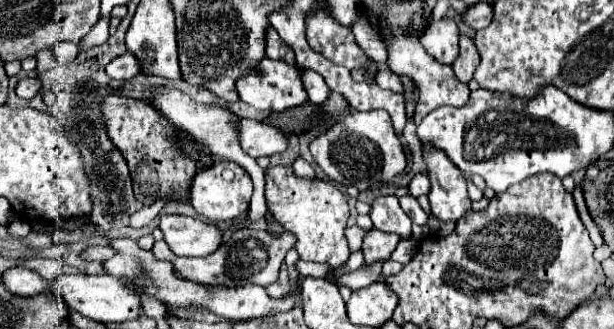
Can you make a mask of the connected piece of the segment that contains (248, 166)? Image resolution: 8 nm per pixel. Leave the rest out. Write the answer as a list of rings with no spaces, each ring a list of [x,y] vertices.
[[[159,89],[159,91],[155,93],[153,103],[155,103],[155,107],[157,107],[175,127],[179,127],[181,131],[187,131],[187,133],[193,135],[197,141],[203,141],[201,145],[207,147],[207,149],[209,149],[211,153],[215,153],[217,157],[239,163],[239,165],[251,175],[255,189],[253,189],[253,199],[251,199],[251,205],[249,205],[247,219],[249,219],[251,223],[257,223],[261,217],[265,217],[265,213],[267,213],[267,205],[265,205],[265,197],[263,197],[263,191],[265,191],[263,173],[265,173],[265,171],[257,165],[257,161],[255,161],[253,157],[249,157],[247,153],[243,153],[241,147],[239,147],[239,139],[237,139],[235,127],[233,127],[233,123],[235,123],[239,117],[235,117],[233,113],[229,113],[229,111],[223,109],[223,107],[199,105],[199,103],[195,103],[189,95],[177,91],[177,89]]]

